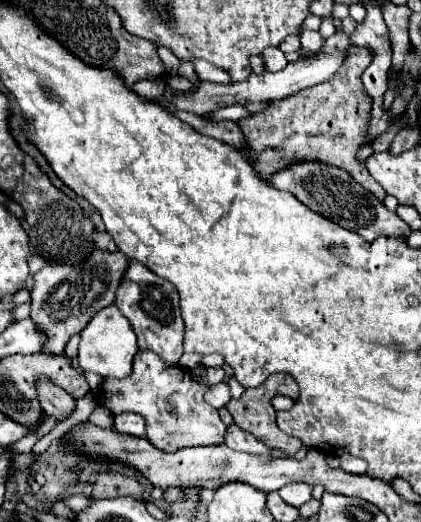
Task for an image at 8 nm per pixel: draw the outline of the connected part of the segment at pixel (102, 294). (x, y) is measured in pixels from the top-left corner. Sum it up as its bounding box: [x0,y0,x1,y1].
[29,250,127,354]

